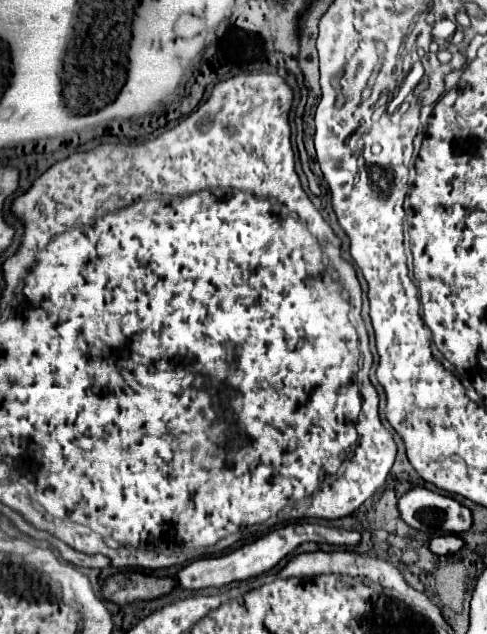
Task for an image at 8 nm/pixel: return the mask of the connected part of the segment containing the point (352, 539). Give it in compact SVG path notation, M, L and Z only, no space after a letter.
M290 523L286 527L280 527L276 531L270 531L268 535L256 539L254 543L248 543L228 555L220 557L204 557L198 561L192 561L184 569L176 573L176 587L186 589L186 591L200 591L208 587L224 587L234 581L244 581L250 577L256 577L268 569L272 569L280 559L284 559L290 551L294 551L300 543L304 541L314 541L314 543L330 543L330 545L346 545L354 547L360 541L358 531L346 531L346 529L336 529L336 527L324 527L318 523Z

